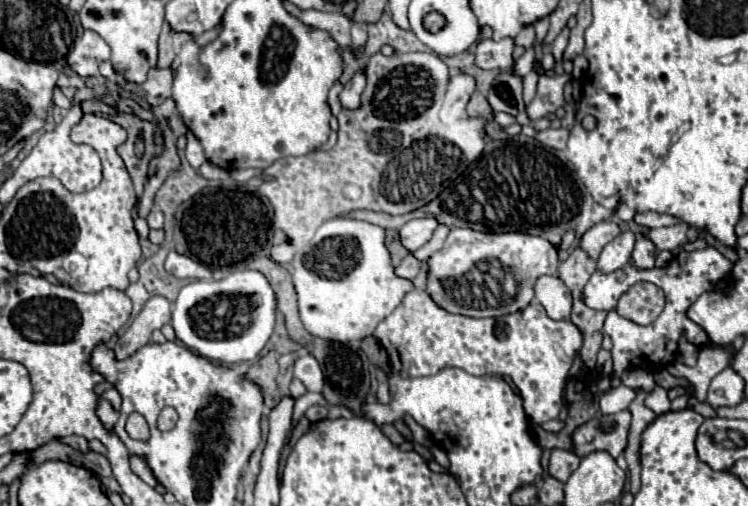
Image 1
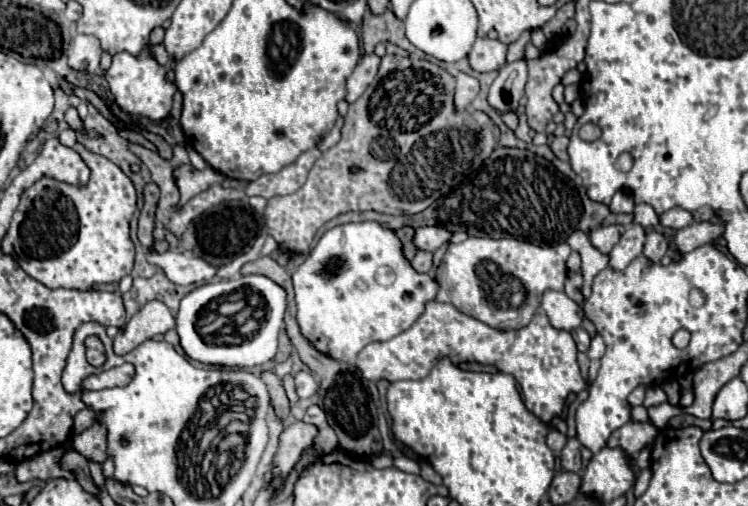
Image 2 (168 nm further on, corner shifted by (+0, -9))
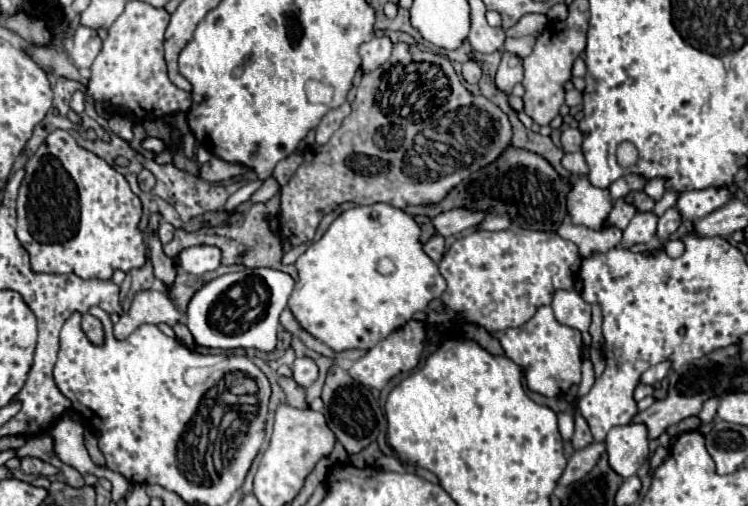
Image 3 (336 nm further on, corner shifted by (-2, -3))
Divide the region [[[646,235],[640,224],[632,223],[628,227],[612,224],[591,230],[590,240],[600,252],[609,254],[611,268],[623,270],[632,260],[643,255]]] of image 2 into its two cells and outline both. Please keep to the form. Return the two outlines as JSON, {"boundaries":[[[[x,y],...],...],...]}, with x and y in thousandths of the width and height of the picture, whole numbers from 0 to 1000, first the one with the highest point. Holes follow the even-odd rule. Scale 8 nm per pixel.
{"boundaries":[[[[845,441],[836,449],[829,476],[814,498],[814,526],[821,534],[833,534],[845,514],[860,504],[864,464],[862,451],[856,443]]],[[[818,443],[805,447],[803,451],[790,455],[789,474],[791,476],[791,484],[799,490],[802,498],[814,502],[818,490],[821,490],[821,484],[829,476],[834,458],[834,445]]]]}

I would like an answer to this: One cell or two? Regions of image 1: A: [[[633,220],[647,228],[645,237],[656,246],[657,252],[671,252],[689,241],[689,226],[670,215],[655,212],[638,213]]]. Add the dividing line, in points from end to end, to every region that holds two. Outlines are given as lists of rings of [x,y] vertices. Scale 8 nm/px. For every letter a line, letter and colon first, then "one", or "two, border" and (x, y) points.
A: two, border (678, 222), (662, 226), (647, 230)

